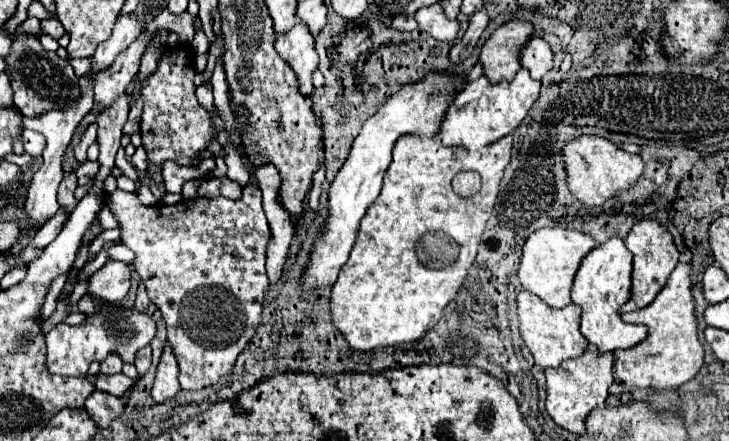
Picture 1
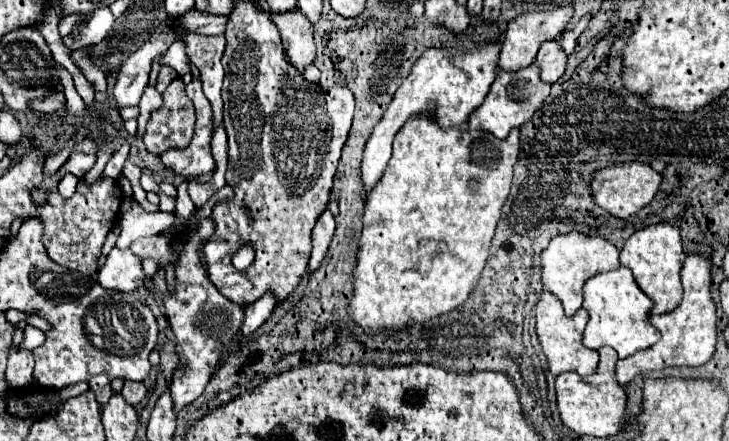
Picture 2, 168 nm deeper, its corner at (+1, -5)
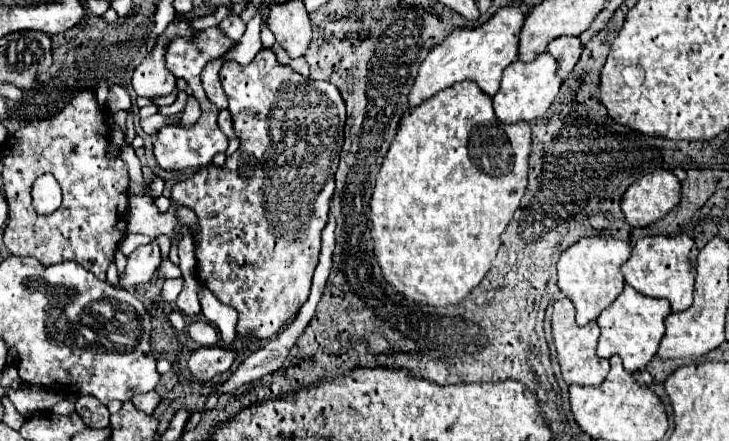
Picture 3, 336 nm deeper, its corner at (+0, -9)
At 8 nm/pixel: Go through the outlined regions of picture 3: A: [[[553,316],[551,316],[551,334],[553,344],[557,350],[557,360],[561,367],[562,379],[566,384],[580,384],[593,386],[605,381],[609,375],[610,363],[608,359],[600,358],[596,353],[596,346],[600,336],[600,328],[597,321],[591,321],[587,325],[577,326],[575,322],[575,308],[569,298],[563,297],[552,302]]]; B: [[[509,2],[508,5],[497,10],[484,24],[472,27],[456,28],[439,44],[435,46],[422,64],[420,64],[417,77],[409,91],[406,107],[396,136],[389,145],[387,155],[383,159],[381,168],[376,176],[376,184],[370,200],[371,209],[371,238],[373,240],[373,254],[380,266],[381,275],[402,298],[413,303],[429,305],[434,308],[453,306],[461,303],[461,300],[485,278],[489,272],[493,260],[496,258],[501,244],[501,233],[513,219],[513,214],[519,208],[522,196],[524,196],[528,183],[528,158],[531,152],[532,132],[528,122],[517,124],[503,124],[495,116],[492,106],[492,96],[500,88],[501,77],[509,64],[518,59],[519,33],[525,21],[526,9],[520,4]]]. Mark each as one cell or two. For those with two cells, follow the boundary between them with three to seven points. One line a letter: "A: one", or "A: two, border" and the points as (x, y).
A: one
B: two, border (491, 97), (472, 81), (460, 81), (434, 93), (404, 115)

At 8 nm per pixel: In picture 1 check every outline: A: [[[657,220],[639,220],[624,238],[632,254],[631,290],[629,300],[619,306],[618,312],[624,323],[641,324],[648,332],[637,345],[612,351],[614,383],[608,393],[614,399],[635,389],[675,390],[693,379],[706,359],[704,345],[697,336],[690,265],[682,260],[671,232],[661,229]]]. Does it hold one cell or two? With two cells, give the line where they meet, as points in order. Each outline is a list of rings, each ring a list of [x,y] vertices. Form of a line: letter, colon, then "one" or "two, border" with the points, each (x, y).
A: two, border (681, 259), (672, 269), (666, 282), (650, 303), (643, 308), (620, 314)

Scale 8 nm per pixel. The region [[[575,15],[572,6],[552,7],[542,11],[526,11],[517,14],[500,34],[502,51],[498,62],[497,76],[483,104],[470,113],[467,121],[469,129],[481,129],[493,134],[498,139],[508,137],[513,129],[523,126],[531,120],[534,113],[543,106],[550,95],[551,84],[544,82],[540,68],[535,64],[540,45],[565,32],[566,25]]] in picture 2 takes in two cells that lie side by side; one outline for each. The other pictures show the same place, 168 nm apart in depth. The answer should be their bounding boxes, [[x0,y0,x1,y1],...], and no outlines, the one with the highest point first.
[[498,5,575,71],[467,63,551,139]]

